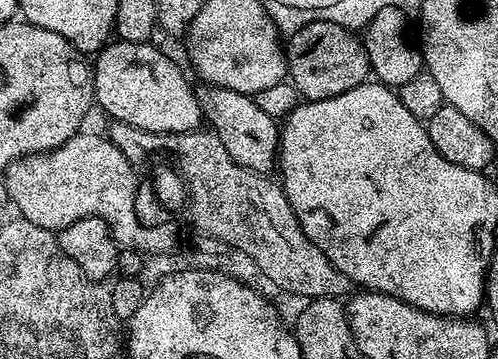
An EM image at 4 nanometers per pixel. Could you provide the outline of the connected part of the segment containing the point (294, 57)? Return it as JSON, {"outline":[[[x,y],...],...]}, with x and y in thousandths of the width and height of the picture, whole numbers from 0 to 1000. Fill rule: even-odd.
{"outline":[[[629,58],[580,95],[572,117],[578,223],[600,273],[618,281],[667,276],[707,242],[723,242],[745,212],[733,123],[717,89],[665,58]]]}

